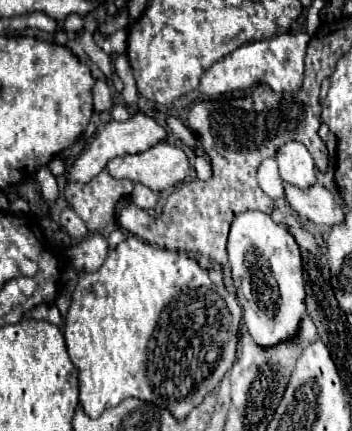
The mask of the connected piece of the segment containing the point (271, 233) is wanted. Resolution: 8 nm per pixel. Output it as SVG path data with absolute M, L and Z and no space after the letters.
M258 210L242 212L230 228L228 258L238 302L244 310L242 322L254 344L266 348L278 346L278 342L294 342L298 338L298 326L306 316L302 256L294 236L268 214Z

